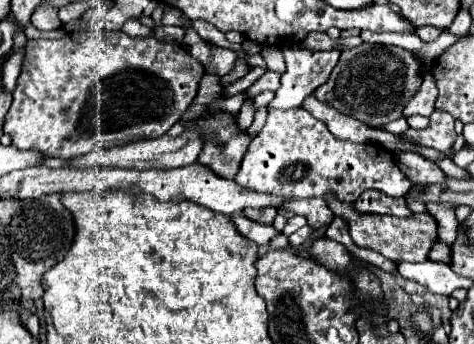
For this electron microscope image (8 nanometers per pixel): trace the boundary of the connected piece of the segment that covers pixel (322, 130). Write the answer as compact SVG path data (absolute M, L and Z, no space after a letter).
M305 108L269 110L267 124L255 136L241 162L235 182L249 190L273 192L289 198L285 208L291 214L307 218L313 230L327 226L333 220L325 196L333 192L341 202L355 202L365 190L379 190L389 196L401 196L411 188L411 182L399 170L391 152L375 144L355 144L335 138L327 126L313 118Z

